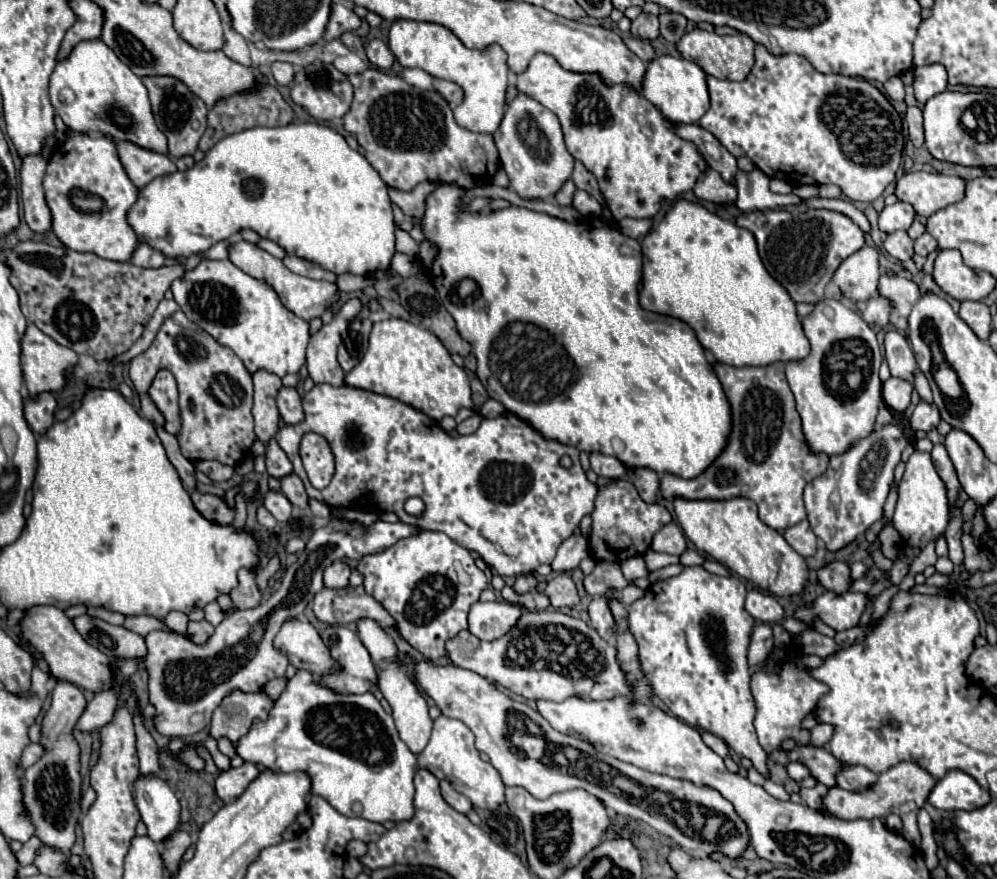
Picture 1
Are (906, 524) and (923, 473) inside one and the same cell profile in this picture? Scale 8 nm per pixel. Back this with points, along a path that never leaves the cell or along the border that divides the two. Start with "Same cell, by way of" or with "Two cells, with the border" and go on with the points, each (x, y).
Same cell, by way of (909, 524)

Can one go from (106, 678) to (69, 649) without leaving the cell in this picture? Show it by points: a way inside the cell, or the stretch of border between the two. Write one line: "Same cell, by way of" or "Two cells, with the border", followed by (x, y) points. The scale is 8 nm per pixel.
Same cell, by way of (87, 664)

